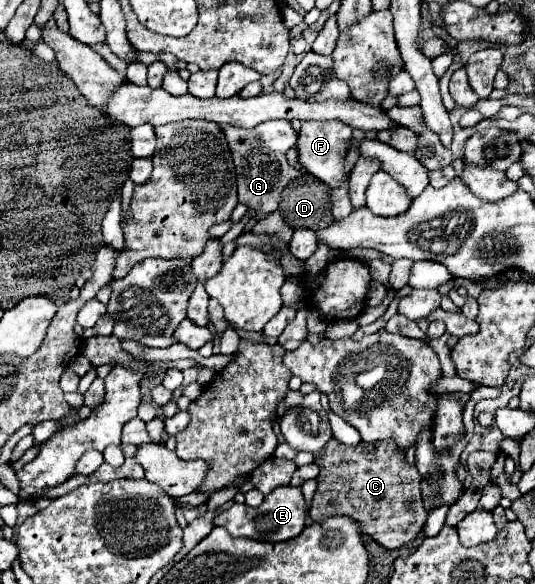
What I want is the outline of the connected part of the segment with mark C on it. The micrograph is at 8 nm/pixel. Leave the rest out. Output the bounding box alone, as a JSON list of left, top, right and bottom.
[308,439,428,549]

